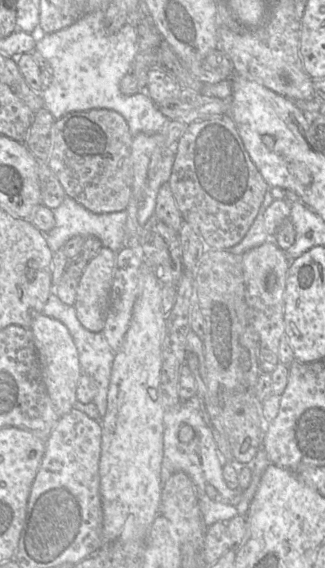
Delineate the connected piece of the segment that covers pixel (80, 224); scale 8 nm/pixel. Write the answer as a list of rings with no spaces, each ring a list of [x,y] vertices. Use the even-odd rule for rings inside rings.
[[[66,196],[60,206],[53,209],[55,217],[55,226],[49,232],[43,233],[50,250],[54,253],[61,249],[65,243],[74,236],[80,235],[83,237],[96,236],[100,239],[102,246],[118,252],[125,246],[126,233],[125,224],[127,221],[127,211],[111,212],[96,214],[74,199]]]

